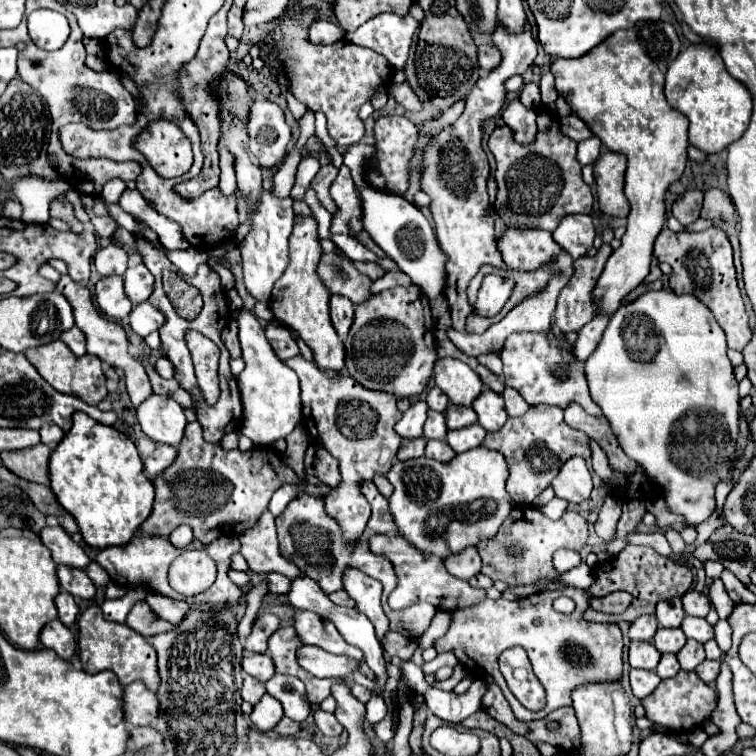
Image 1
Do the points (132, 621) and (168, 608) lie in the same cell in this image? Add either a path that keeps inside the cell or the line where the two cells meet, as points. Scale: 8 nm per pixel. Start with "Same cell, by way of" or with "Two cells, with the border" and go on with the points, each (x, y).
Two cells, with the border (145, 600), (150, 604), (156, 615), (159, 615), (162, 619), (169, 621), (175, 626)

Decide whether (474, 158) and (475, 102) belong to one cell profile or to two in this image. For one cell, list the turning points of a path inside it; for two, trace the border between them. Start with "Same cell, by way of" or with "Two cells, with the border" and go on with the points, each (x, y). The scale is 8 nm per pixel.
Same cell, by way of (474, 130)

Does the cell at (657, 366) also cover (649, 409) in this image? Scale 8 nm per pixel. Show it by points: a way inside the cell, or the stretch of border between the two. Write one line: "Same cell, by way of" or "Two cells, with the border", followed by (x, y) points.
Same cell, by way of (661, 388)

